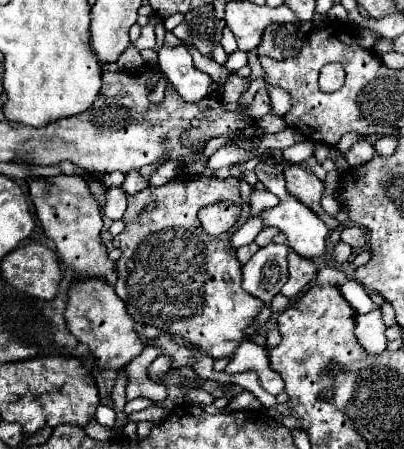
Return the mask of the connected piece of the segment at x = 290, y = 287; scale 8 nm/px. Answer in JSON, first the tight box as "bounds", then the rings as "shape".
{"bounds":[281,250,317,298],"shape":[[[289,250],[289,282],[283,286],[281,294],[285,294],[287,298],[299,296],[303,288],[313,282],[315,276],[317,276],[317,268],[313,260],[305,260],[297,252]]]}

